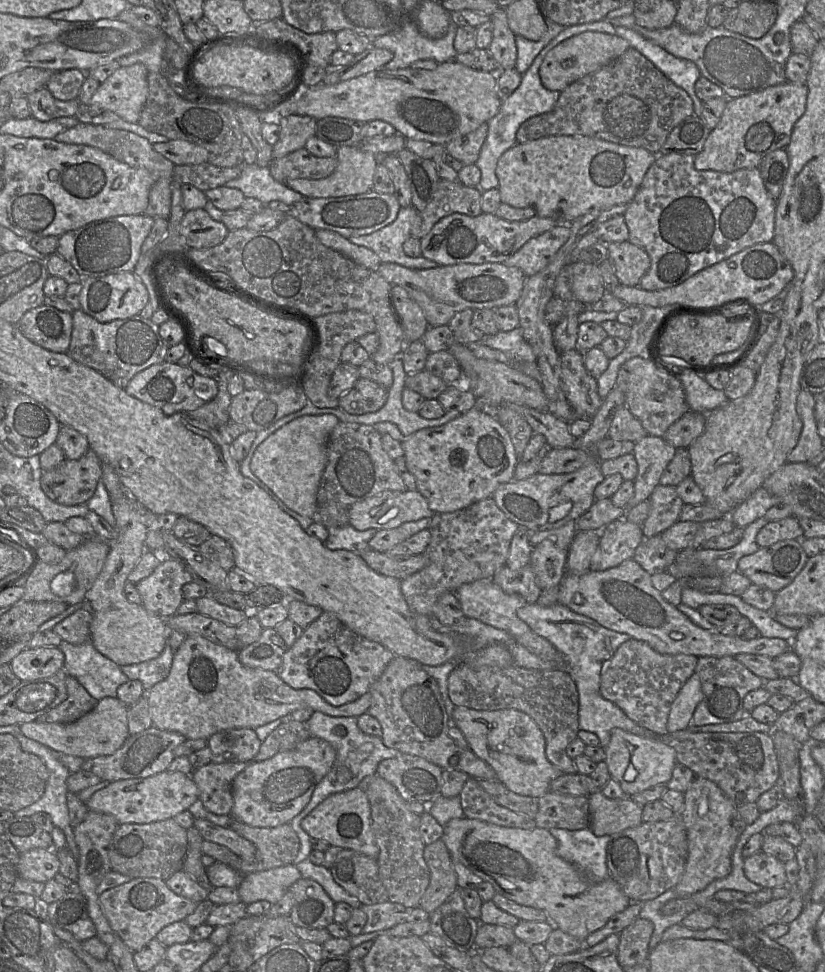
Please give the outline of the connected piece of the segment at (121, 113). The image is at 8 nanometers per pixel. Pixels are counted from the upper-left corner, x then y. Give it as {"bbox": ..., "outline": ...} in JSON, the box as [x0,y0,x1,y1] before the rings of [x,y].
{"bbox":[90,64,148,124],"outline":[[[143,64],[120,67],[99,85],[90,108],[109,110],[126,122],[138,124],[148,96],[147,76]]]}

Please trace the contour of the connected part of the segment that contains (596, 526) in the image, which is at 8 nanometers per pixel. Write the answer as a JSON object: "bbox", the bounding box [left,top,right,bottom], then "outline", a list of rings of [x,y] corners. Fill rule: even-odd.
{"bbox":[576,498,626,531],"outline":[[[610,498],[596,499],[591,507],[576,520],[578,531],[601,531],[609,523],[626,516],[625,508],[615,506]]]}

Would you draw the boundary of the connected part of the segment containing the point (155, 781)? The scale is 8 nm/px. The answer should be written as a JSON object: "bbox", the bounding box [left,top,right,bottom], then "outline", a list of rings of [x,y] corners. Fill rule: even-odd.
{"bbox":[86,771,199,824],"outline":[[[163,771],[146,778],[118,780],[95,792],[86,802],[88,810],[112,816],[118,824],[148,824],[173,819],[199,799],[199,790],[190,775]]]}

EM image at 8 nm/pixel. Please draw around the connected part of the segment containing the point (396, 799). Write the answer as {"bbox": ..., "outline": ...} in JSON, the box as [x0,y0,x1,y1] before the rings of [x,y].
{"bbox":[357,774,430,908],"outline":[[[377,774],[366,776],[357,787],[365,792],[370,803],[372,829],[379,848],[379,874],[388,900],[408,908],[420,907],[430,882],[430,870],[424,859],[425,844],[420,834],[420,815],[409,810],[397,789]]]}

